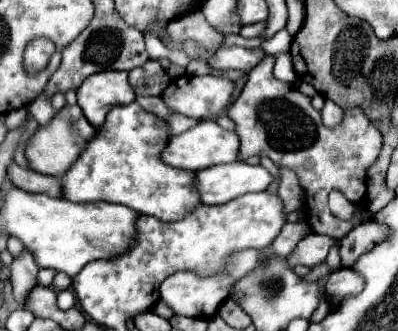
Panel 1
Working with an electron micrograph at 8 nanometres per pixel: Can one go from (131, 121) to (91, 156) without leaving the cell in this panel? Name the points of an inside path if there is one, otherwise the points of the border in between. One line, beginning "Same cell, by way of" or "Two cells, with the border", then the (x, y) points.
Same cell, by way of (116, 146)

